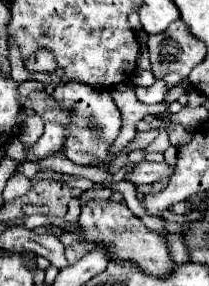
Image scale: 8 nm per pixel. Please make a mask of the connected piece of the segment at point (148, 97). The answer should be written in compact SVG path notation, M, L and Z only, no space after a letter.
M156 81L152 87L136 87L136 99L144 105L154 105L160 103L166 95L166 87L160 85L160 81Z

